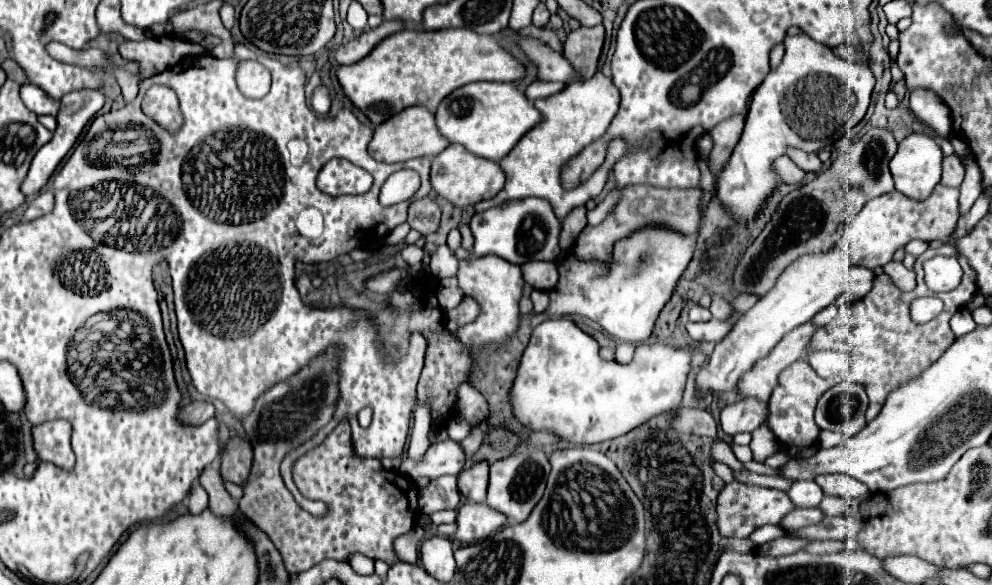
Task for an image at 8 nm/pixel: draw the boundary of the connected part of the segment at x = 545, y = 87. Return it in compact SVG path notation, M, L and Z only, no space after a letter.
M534 81L528 85L526 89L526 97L530 101L536 101L536 99L544 99L544 97L550 97L550 95L556 95L564 89L564 83L554 83L554 81Z

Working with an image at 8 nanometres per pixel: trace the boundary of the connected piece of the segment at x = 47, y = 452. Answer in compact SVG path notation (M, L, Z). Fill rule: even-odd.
M64 419L58 421L48 421L42 425L36 425L32 429L34 433L34 447L36 453L42 461L54 463L56 467L64 471L72 471L76 465L74 451L70 447L70 435L72 435L72 425Z

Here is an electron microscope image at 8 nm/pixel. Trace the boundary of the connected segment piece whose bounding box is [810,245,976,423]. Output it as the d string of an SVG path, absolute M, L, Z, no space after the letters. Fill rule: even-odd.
M944 245L938 249L926 249L914 263L916 273L918 273L918 285L914 291L904 293L900 291L892 279L884 273L878 273L874 277L872 289L868 291L868 295L864 295L860 299L860 303L852 303L848 307L848 311L840 311L836 315L836 319L824 327L820 327L812 341L810 347L812 349L834 349L834 351L850 351L852 355L852 369L850 369L850 381L852 383L860 383L866 389L866 395L870 399L870 405L866 411L866 422L876 419L876 415L880 413L880 409L884 407L888 395L902 387L904 383L916 379L920 373L924 373L952 343L954 343L954 333L950 329L950 319L966 307L966 303L976 295L976 271L972 271L968 259L960 257L960 265L964 269L964 277L962 283L950 291L950 293L938 293L938 297L944 303L942 313L924 323L918 325L910 319L910 303L918 297L926 297L926 295L934 295L932 291L928 291L928 287L924 285L924 271L922 271L922 263L934 255L952 255L952 247Z

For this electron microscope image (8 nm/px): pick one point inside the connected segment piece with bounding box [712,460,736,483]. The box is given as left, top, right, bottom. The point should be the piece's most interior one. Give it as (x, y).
(724, 472)

